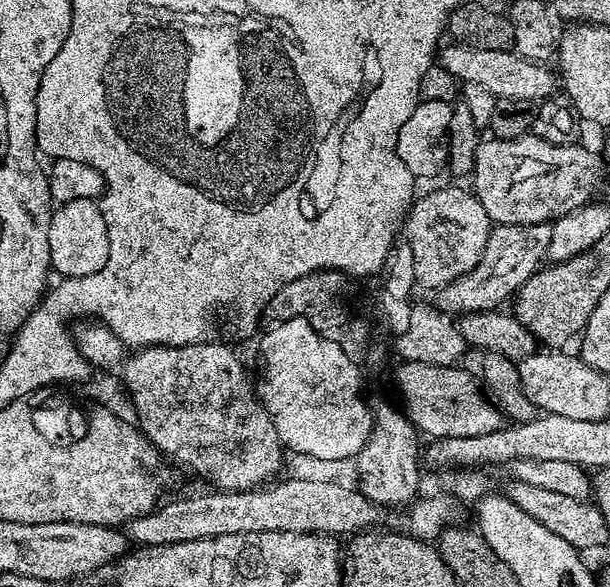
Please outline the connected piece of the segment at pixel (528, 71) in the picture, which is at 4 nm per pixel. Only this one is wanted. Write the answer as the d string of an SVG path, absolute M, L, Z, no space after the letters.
M449 44L441 46L440 63L459 83L480 83L480 87L486 88L496 99L503 97L531 103L541 103L555 92L555 74L551 70L550 74L545 64L524 59L509 48L477 49L471 45Z

